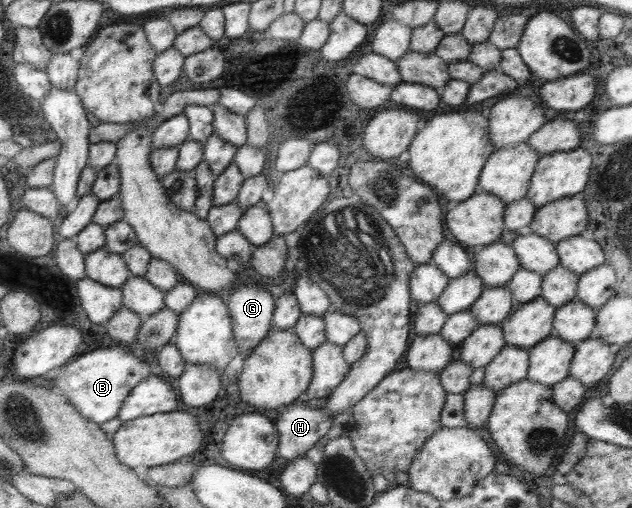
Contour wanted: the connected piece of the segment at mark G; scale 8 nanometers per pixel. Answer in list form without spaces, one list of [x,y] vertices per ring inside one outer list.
[[[238,285],[227,302],[233,321],[233,336],[243,360],[273,330],[276,297],[261,286]]]

